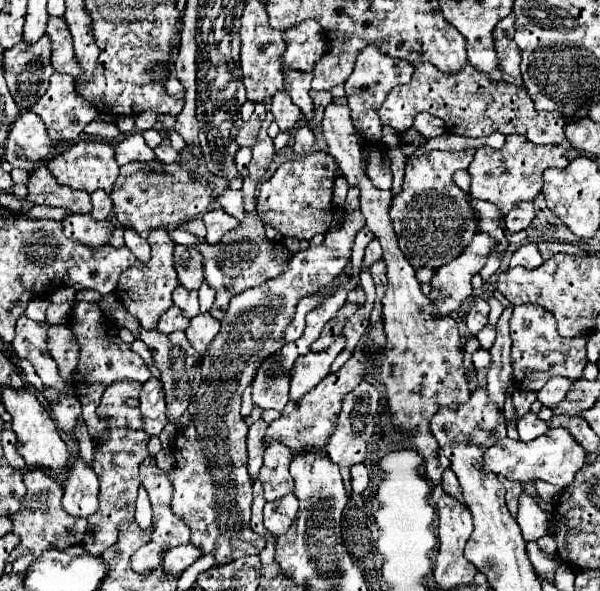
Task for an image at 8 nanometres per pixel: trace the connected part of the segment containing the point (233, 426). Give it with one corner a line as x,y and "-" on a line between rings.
354,187
348,191
344,213
344,223
326,233
322,245
294,253
278,277
268,279
260,287
246,289
230,303
220,333
214,337
202,359
202,385
188,405
190,423
176,435
172,449
176,467
168,475
174,485
174,515
190,527
190,543
196,545
202,555
212,555
216,559
214,565
258,555
266,545
266,541
250,527
252,479
246,471
248,427
240,415
240,395
250,385
260,363
284,345
280,337
288,327
288,321
292,321
300,297
316,293
320,285
328,285
328,281
346,269
354,237
358,229
364,227

